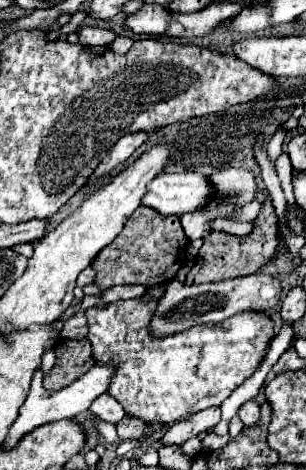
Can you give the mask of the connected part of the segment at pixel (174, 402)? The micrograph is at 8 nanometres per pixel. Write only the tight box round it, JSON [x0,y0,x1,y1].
[85,298,275,424]

